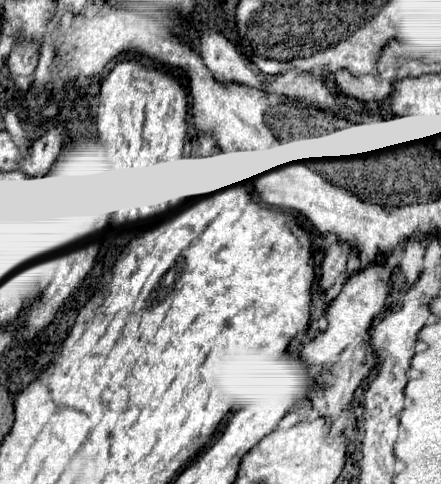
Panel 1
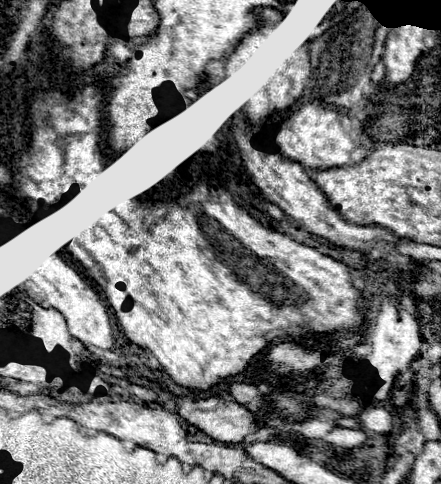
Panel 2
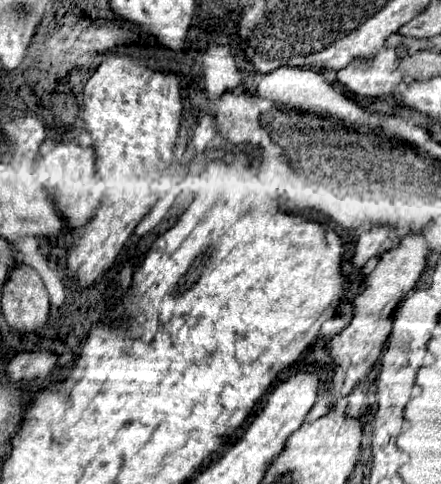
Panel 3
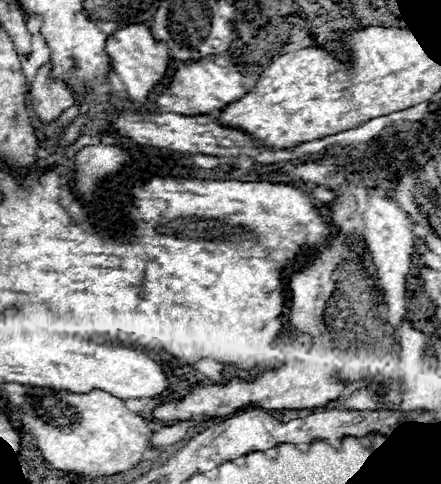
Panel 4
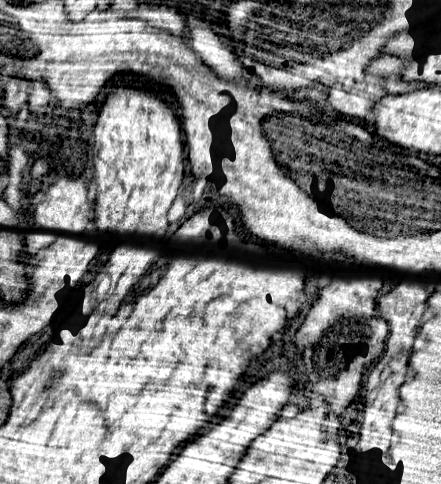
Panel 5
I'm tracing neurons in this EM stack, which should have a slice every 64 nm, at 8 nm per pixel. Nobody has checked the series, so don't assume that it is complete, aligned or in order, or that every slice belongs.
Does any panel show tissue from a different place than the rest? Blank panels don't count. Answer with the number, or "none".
none

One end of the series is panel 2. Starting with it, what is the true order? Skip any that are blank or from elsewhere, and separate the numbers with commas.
2, 4, 3, 1, 5

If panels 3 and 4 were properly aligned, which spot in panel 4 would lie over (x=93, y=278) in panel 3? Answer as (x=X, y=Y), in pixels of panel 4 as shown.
(x=111, y=137)

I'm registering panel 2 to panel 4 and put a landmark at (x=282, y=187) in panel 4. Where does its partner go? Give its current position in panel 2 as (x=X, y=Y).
(x=326, y=261)

